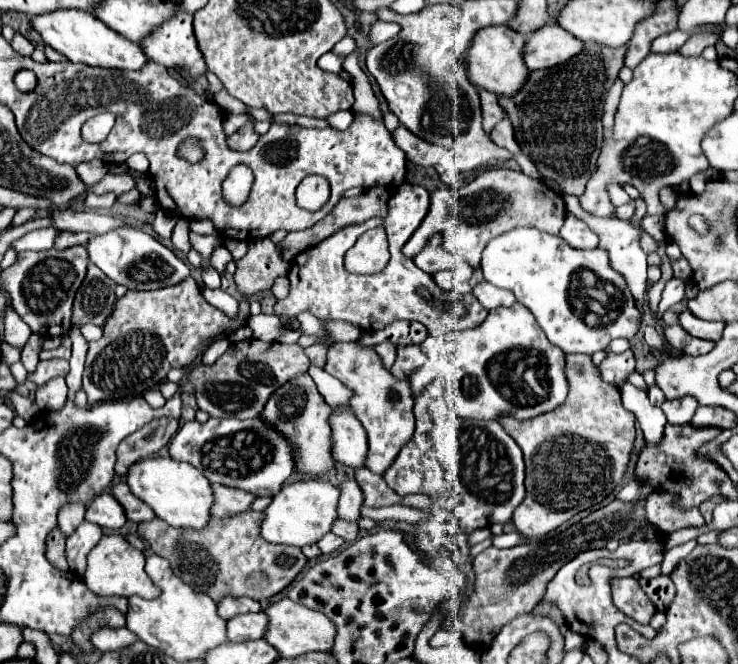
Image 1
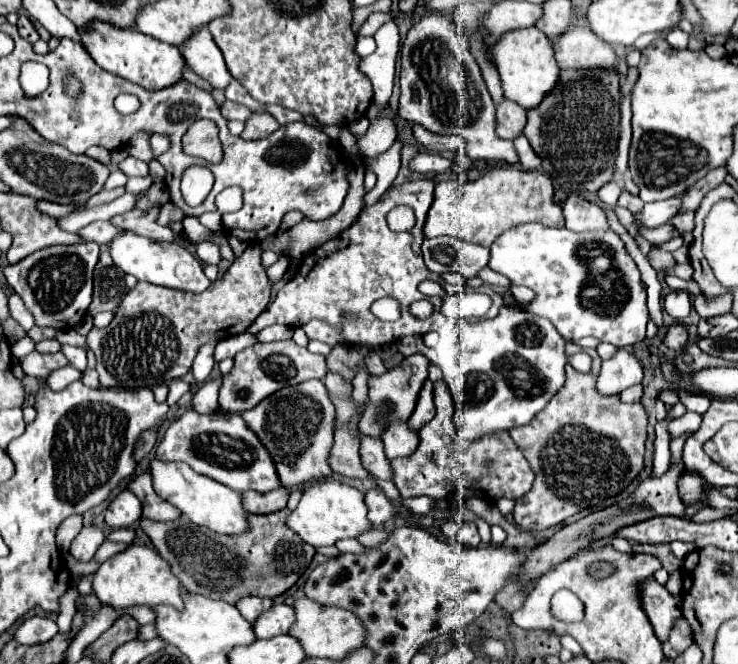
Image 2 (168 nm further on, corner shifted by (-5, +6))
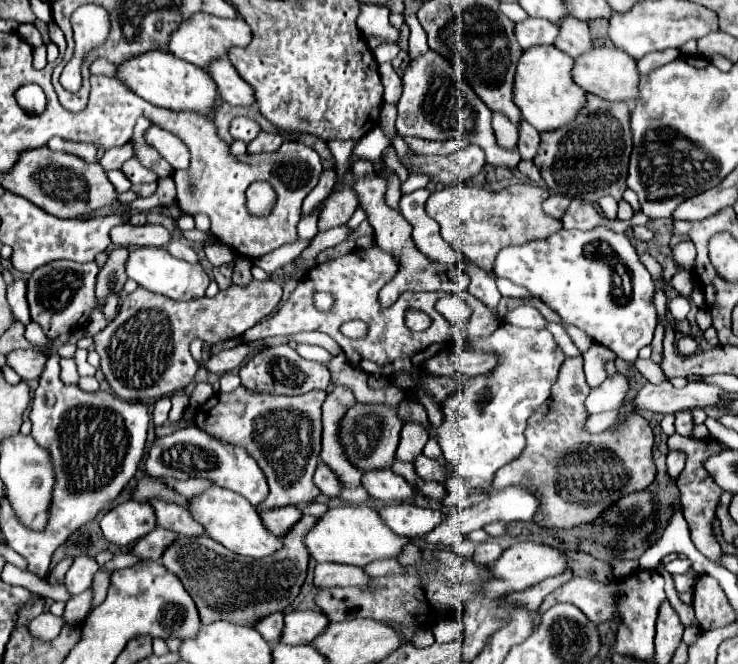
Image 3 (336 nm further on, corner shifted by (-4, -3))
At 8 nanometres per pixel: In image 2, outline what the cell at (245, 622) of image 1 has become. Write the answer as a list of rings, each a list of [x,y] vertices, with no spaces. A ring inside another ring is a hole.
[[[283,603],[283,605],[273,605],[253,625],[255,625],[255,635],[259,639],[269,639],[287,633],[293,623],[295,623],[295,609]]]

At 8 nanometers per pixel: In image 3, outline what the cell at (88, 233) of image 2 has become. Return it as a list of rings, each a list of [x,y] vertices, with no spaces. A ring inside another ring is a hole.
[[[120,224],[110,230],[110,240],[114,246],[124,246],[124,248],[130,248],[130,246],[166,248],[172,236],[162,224],[144,224],[144,226]]]

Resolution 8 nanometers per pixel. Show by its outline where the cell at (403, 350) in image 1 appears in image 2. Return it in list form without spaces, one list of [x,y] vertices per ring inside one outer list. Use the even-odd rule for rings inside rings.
[[[421,353],[417,355],[411,355],[411,357],[405,357],[403,365],[397,367],[397,369],[391,369],[391,371],[385,371],[383,375],[375,377],[375,375],[369,375],[369,399],[365,403],[365,409],[363,409],[363,417],[361,417],[361,423],[359,423],[359,429],[363,435],[369,435],[373,439],[381,439],[383,431],[391,425],[391,423],[397,423],[397,421],[407,421],[415,409],[415,401],[417,401],[417,395],[429,375],[429,359]]]

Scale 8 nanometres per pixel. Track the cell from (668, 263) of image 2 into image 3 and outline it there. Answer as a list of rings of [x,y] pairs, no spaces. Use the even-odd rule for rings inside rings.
[[[680,270],[680,272],[676,272],[674,276],[672,276],[672,280],[670,280],[670,286],[678,292],[678,294],[682,294],[682,296],[690,296],[690,290],[692,290],[692,286],[694,286],[694,282],[692,282],[692,274],[690,272],[686,272],[686,270]]]

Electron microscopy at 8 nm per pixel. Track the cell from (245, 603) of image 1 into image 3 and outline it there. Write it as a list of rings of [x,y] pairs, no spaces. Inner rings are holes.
[[[274,612],[270,616],[264,616],[262,620],[258,620],[258,624],[254,624],[254,628],[260,632],[260,636],[268,642],[276,642],[280,638],[282,632],[282,612]]]

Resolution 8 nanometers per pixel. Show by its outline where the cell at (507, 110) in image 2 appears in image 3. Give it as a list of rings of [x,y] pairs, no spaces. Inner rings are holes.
[[[520,120],[520,124],[518,124],[518,152],[520,152],[522,160],[534,158],[534,154],[538,150],[538,142],[540,142],[538,130],[532,124],[528,124],[526,120]]]

